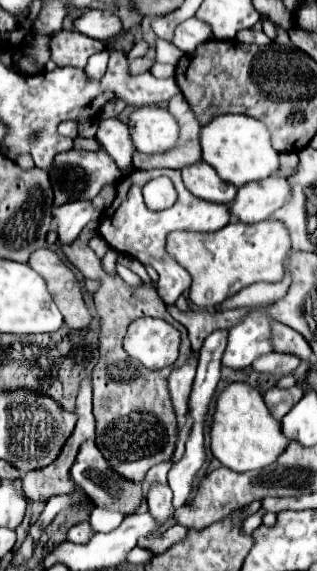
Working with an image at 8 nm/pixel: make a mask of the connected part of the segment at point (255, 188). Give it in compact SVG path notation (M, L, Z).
M272 174L270 178L240 186L234 202L230 202L230 214L244 224L254 224L270 218L270 214L278 210L278 206L286 204L288 198L288 182Z

